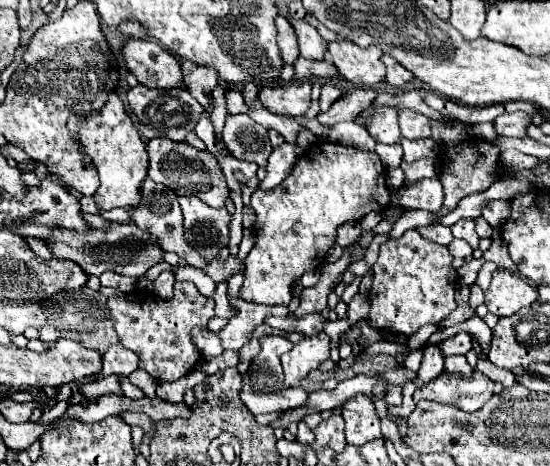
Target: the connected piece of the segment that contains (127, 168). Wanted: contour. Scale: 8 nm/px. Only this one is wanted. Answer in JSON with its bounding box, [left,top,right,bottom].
[70,93,148,211]

